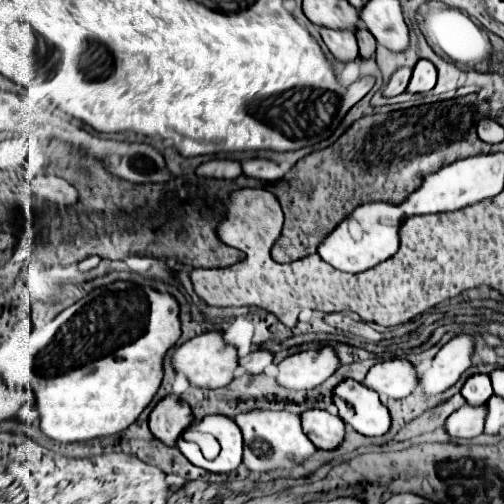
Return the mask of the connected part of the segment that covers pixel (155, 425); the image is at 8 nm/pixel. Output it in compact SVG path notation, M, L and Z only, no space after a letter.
M166 396L156 404L156 408L150 414L150 430L158 440L162 440L162 444L176 446L176 440L184 434L192 420L194 418L188 404Z

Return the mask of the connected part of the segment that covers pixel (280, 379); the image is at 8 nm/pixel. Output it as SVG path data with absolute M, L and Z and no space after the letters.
M332 348L308 350L288 356L278 364L276 382L288 390L312 390L330 378L338 368Z

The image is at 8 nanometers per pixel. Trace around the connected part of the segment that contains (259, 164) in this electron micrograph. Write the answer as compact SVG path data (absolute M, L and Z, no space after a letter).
M246 160L246 162L242 162L242 172L250 178L258 178L264 182L282 178L282 170L278 168L278 164L274 164L270 160Z

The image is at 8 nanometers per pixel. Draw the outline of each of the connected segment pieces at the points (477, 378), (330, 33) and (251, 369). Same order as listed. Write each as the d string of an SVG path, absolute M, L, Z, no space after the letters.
M474 374L466 380L464 388L462 388L462 396L466 398L466 402L470 406L482 406L488 402L488 398L492 396L492 384L488 374Z
M320 28L320 36L328 50L342 62L350 62L358 56L358 46L354 32L350 30L332 30L332 28Z
M256 350L256 352L250 352L248 356L240 358L238 364L240 364L248 374L262 374L264 368L272 364L272 354L266 352L266 350Z

